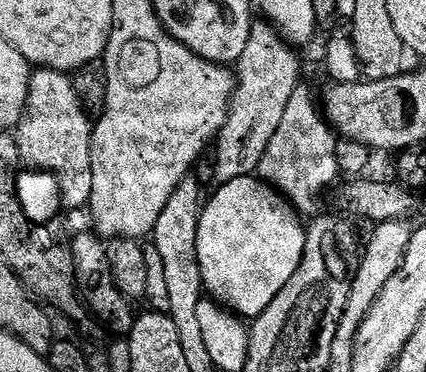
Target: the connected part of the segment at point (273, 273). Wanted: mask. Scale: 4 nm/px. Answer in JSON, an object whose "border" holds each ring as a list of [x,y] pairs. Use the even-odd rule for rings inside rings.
{"border":[[[256,175],[235,178],[231,182],[220,185],[216,190],[218,192],[210,200],[208,197],[204,201],[201,217],[199,218],[199,242],[197,245],[199,246],[199,266],[203,274],[205,290],[212,299],[220,302],[229,311],[237,313],[242,318],[255,318],[259,314],[263,314],[263,310],[267,310],[267,306],[271,306],[271,302],[275,302],[279,290],[283,290],[283,286],[287,286],[287,282],[291,282],[291,274],[295,274],[295,270],[299,270],[301,259],[303,258],[303,250],[305,249],[307,228],[297,209],[273,185],[265,183],[264,180],[258,178]]]}

